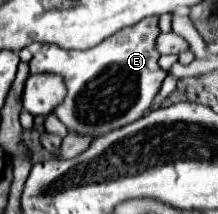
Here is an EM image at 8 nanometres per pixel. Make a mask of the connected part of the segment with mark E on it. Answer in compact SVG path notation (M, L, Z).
M148 17L128 29L120 29L112 37L84 51L44 45L28 63L30 73L60 73L66 81L68 95L54 115L70 131L98 137L140 119L150 109L166 77L166 71L158 65L158 35L158 17Z

